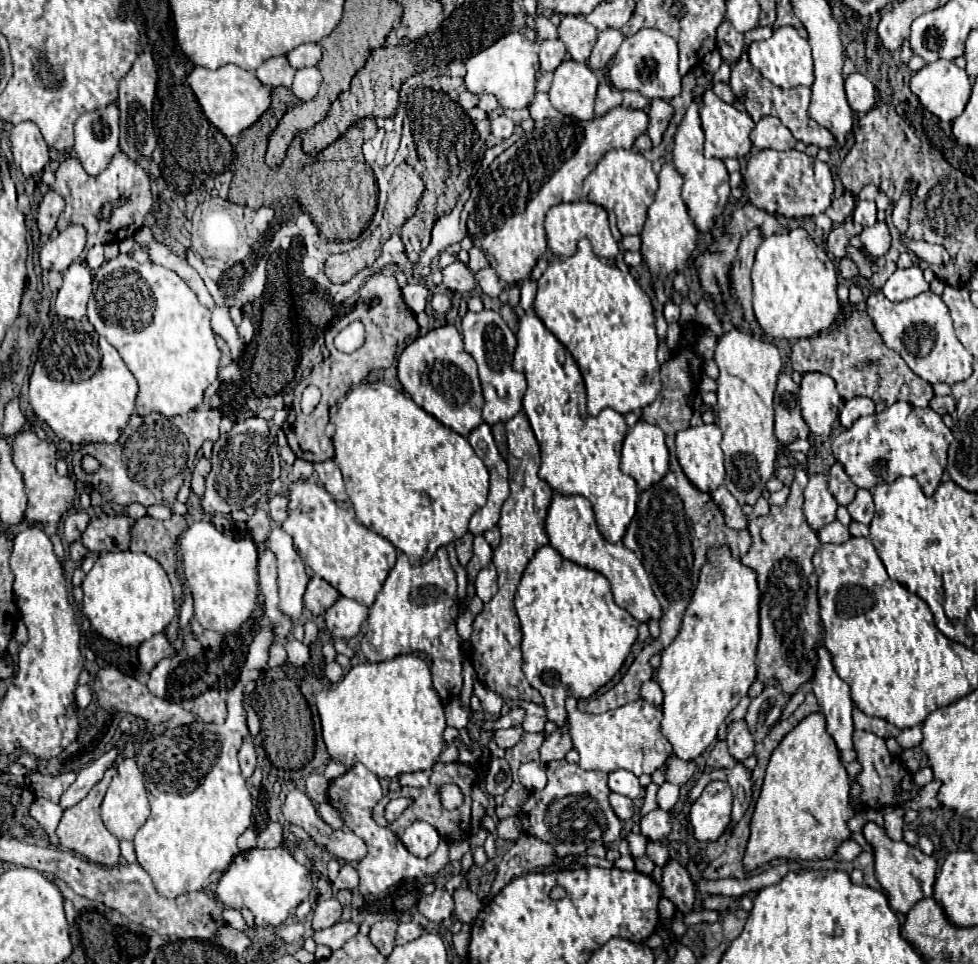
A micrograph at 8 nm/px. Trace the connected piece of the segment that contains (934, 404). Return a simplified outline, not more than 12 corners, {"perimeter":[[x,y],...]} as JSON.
{"perimeter":[[932,397],[930,407],[938,415],[954,413],[954,397]]}

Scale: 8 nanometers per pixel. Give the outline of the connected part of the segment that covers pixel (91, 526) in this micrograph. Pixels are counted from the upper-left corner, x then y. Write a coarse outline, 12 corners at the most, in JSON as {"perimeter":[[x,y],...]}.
{"perimeter":[[94,517],[82,533],[88,551],[126,551],[134,519]]}

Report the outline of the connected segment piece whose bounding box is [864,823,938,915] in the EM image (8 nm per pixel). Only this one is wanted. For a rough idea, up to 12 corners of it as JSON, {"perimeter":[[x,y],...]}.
{"perimeter":[[874,823],[876,879],[906,915],[934,895],[938,863]]}

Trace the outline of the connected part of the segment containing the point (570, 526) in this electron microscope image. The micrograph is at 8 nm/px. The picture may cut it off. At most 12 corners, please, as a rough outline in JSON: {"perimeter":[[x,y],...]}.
{"perimeter":[[554,495],[550,545],[602,573],[638,623],[662,607],[642,561],[608,543],[586,497]]}

